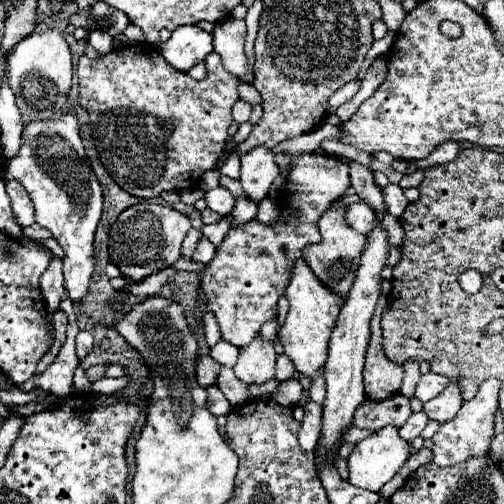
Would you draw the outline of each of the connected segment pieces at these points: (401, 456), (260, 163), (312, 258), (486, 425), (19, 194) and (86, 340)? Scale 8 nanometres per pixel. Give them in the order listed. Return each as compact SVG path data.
M385 427L367 439L359 441L349 455L349 483L369 489L369 491L379 491L389 479L395 477L395 473L405 465L409 459L409 449L411 443L399 437L399 427Z
M255 147L249 151L245 157L241 157L241 185L243 185L243 195L255 203L261 203L267 197L267 191L273 183L273 179L279 175L279 165L275 163L275 155L267 147Z
M345 207L339 209L327 209L323 213L323 217L319 219L319 231L321 231L321 243L309 245L303 249L303 259L305 263L311 267L311 271L317 275L317 279L335 295L345 297L351 289L353 283L353 271L359 265L359 257L361 257L361 249L365 245L365 235L353 231L351 227L345 225L343 221L343 213Z
M487 379L477 395L469 401L463 401L463 407L459 413L439 427L439 431L433 435L433 463L437 465L457 465L465 463L471 457L485 457L489 453L489 445L495 437L495 413L497 413L497 395L501 389L501 381Z
M7 181L7 195L11 199L11 209L13 209L13 215L15 215L17 223L21 227L31 225L35 221L33 219L33 203L31 203L27 191L21 187L21 183Z
M79 331L77 333L77 357L79 357L79 361L83 361L91 353L91 349L93 349L93 337L91 337L91 333Z

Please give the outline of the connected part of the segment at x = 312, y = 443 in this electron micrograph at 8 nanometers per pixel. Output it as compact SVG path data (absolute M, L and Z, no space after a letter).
M311 399L303 407L305 417L301 421L301 431L299 431L299 445L307 453L319 451L319 439L321 439L321 421L323 421L323 411L321 405L313 403Z

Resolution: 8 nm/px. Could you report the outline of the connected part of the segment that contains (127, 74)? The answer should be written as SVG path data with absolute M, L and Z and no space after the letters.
M149 43L125 45L99 59L89 59L87 55L79 57L79 103L89 113L95 149L113 181L127 193L141 199L153 199L163 191L193 189L199 185L201 173L217 165L229 139L227 129L233 123L231 107L239 99L239 93L237 77L223 69L217 53L211 53L205 65L209 77L205 81L195 81L187 73L173 69L157 47Z

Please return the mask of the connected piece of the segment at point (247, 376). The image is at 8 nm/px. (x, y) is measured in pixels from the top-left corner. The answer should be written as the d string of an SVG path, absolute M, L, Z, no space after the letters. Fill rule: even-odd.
M257 333L253 343L239 349L239 361L233 371L245 383L263 383L275 377L275 357L273 343Z

